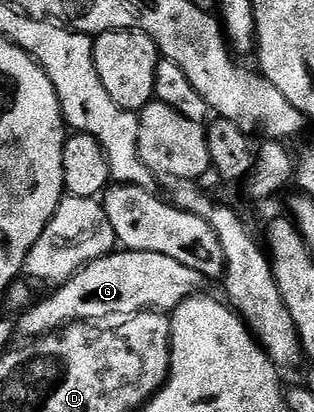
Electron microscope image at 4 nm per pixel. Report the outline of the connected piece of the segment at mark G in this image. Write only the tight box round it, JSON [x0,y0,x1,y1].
[16,251,208,338]

